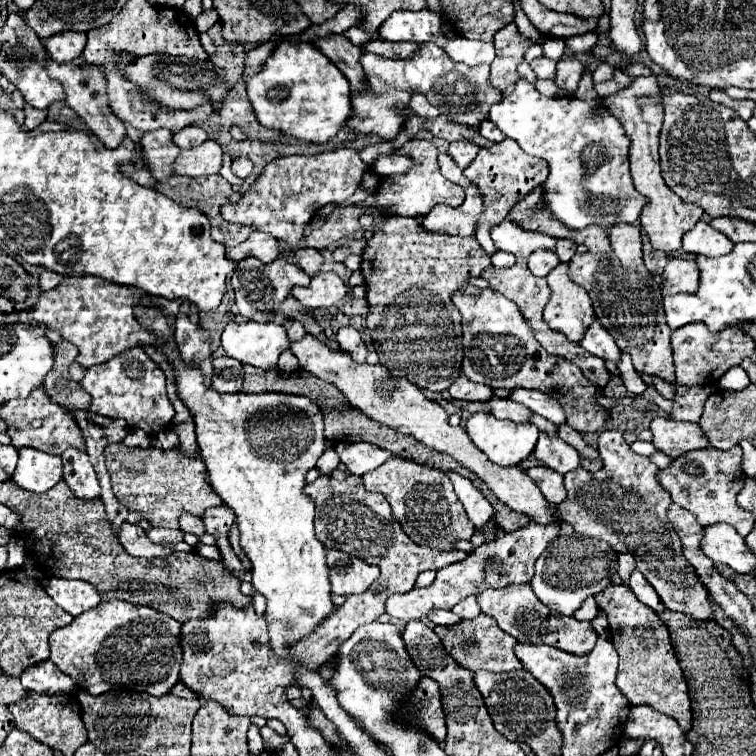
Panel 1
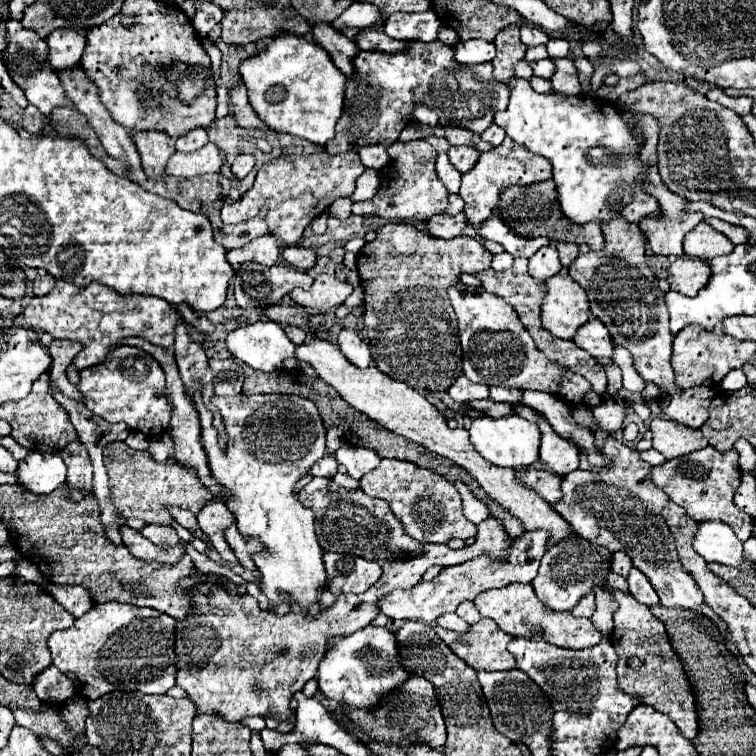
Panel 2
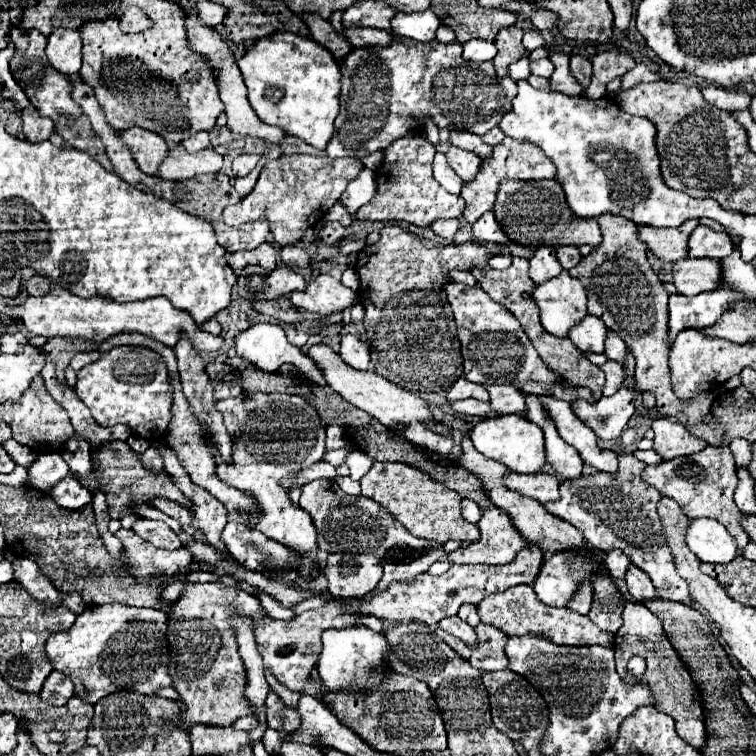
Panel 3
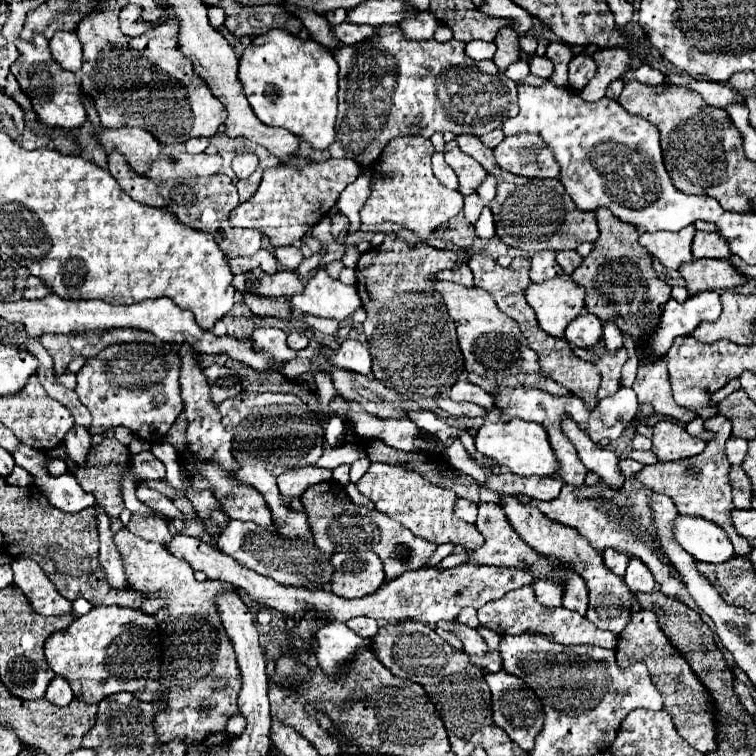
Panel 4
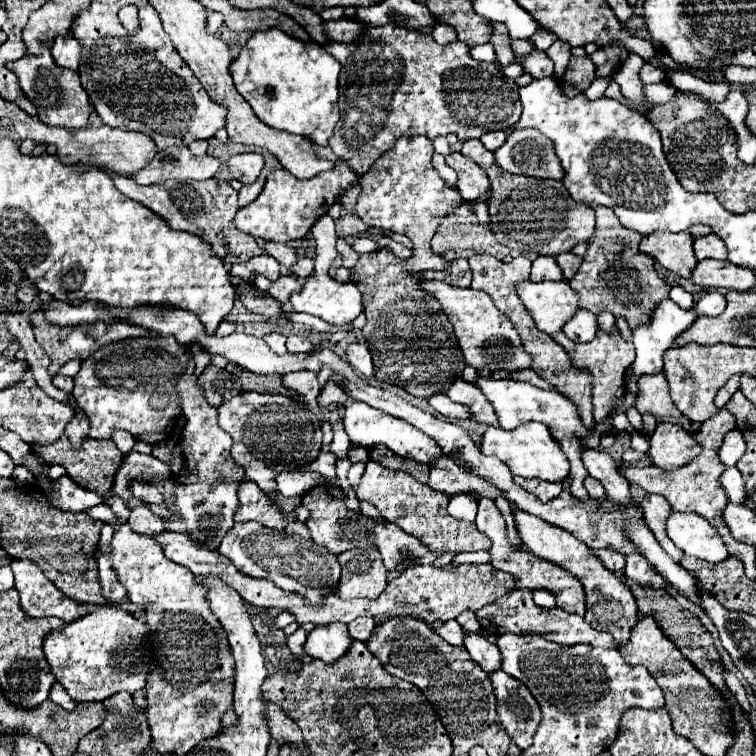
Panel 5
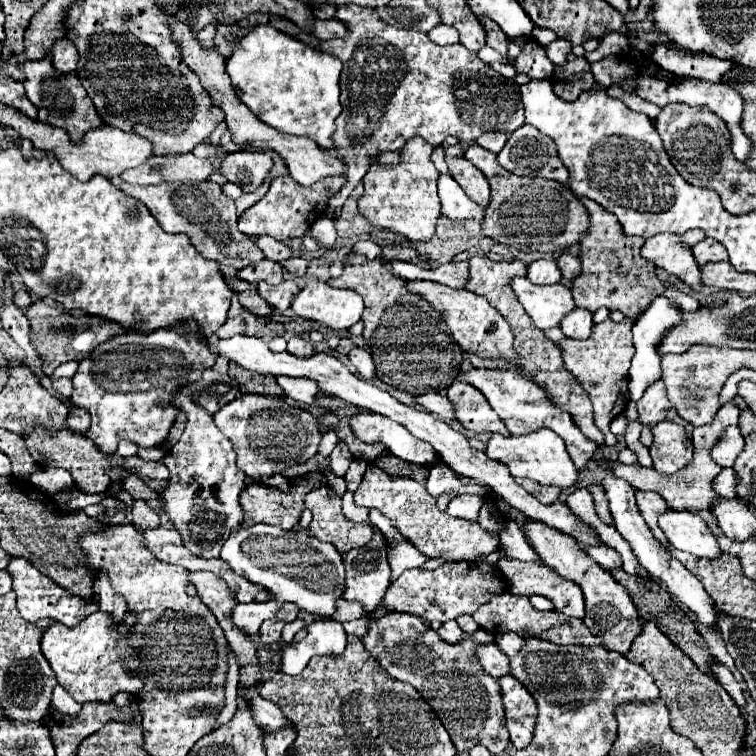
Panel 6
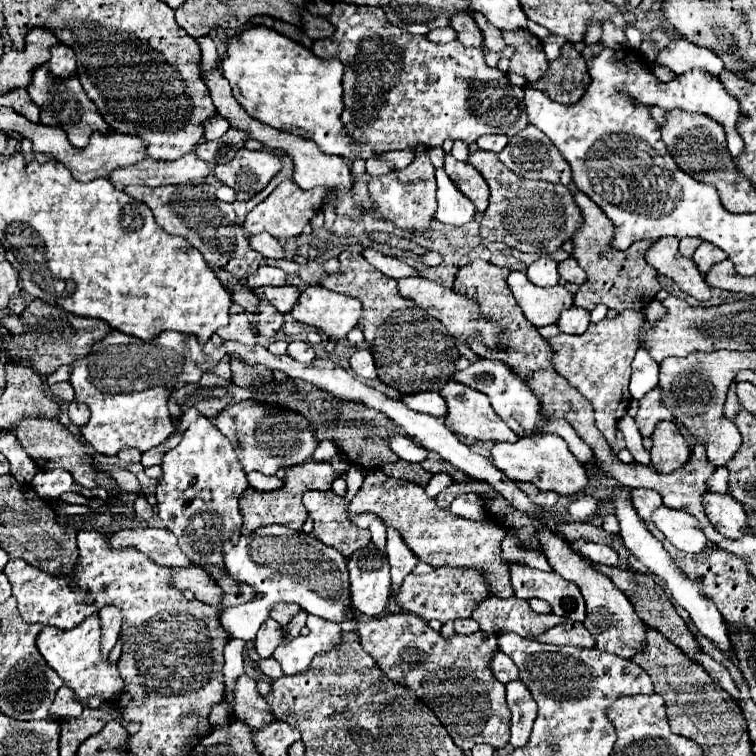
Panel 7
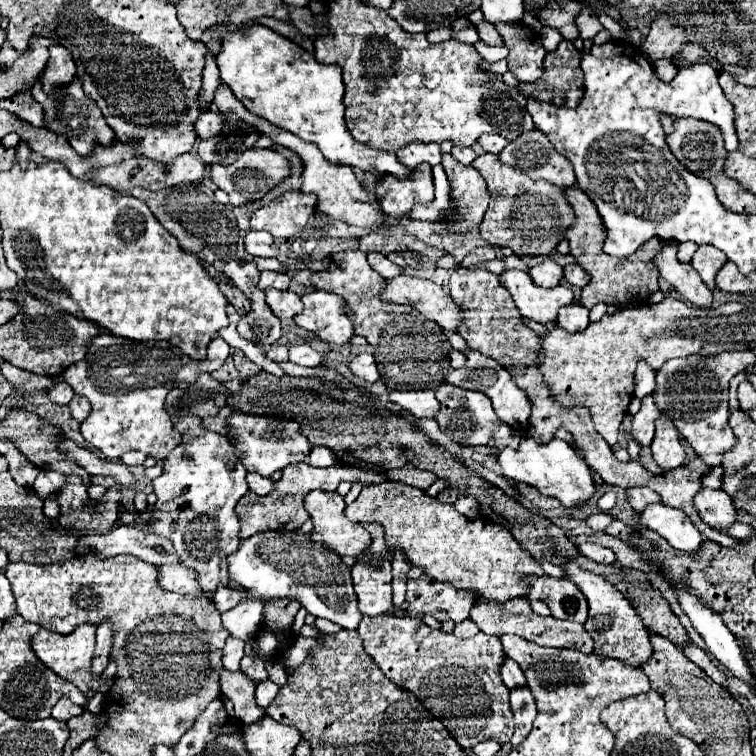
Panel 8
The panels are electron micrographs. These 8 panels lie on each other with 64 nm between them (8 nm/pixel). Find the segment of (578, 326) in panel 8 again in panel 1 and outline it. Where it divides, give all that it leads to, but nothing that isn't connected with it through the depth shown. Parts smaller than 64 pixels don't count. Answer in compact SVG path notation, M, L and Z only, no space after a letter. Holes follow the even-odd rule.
M598 322L588 326L586 336L580 340L580 346L586 352L590 352L590 354L594 354L594 356L598 356L602 360L614 362L614 364L618 364L620 356L622 356L622 352L616 346L616 342L612 342L612 336L608 334L608 330L604 330Z

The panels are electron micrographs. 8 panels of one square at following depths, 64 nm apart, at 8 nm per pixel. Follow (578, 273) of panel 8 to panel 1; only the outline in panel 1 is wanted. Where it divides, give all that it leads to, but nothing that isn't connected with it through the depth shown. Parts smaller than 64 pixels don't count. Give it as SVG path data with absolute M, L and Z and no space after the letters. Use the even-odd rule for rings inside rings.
M558 240L558 244L556 244L556 254L558 254L558 258L562 260L562 262L570 262L570 258L576 254L576 242L572 242L572 240Z

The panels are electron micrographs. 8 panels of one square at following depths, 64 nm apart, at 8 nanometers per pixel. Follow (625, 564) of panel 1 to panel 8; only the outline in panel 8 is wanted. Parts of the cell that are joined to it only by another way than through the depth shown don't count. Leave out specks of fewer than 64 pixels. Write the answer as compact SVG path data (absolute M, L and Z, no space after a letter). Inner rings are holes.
M580 544L578 550L586 558L600 562L600 564L614 564L614 560L616 560L616 556L610 548L604 548L604 546L598 546L598 544Z

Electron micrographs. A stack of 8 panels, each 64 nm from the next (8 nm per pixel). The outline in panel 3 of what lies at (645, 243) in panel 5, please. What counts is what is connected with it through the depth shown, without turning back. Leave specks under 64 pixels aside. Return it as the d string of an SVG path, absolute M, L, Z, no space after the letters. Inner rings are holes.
M696 218L686 220L678 228L654 228L654 226L640 226L638 236L646 242L646 246L652 250L654 256L660 260L680 260L688 258L686 242L692 230L698 226Z

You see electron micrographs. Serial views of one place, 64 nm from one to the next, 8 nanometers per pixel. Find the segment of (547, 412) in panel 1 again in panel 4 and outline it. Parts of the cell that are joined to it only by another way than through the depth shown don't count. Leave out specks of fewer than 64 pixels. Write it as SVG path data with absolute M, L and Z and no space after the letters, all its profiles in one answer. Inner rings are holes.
M568 414L562 418L562 432L576 446L578 456L580 456L582 464L588 470L596 472L612 488L620 488L622 486L624 478L620 474L620 468L618 468L618 456L616 456L616 452L600 448L598 444L594 444L590 440L588 432L582 430Z

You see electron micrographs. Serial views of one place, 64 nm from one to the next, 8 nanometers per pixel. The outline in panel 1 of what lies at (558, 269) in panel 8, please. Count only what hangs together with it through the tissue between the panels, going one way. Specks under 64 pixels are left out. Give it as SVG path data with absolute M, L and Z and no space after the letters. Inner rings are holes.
M536 250L528 256L528 268L534 276L548 276L560 264L556 252L552 250Z

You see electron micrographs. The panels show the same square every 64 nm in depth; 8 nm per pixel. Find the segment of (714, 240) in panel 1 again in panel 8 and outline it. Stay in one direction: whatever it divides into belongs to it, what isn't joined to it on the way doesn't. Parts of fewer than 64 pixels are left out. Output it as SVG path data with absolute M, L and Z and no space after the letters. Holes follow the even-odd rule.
M700 246L696 250L696 254L692 256L692 266L694 270L702 276L702 280L708 284L710 290L714 290L714 276L716 276L716 270L720 270L720 266L726 262L728 258L724 258L724 252L722 250L716 250L714 246Z

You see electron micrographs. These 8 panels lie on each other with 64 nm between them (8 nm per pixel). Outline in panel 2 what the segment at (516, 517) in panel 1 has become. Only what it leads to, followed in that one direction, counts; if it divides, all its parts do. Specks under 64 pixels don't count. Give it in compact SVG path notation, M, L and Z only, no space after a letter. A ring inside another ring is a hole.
M242 364L242 368L244 368L244 376L246 376L244 388L242 388L244 394L282 392L282 394L298 394L298 396L310 398L310 400L318 406L326 430L330 430L332 426L340 428L340 430L344 432L344 434L342 434L342 440L344 440L346 444L352 444L352 446L368 446L368 448L374 448L382 458L400 458L400 460L408 460L408 462L412 462L412 464L416 464L416 466L424 466L424 468L436 470L438 474L444 474L444 478L448 478L450 482L462 480L462 482L466 482L468 486L472 486L472 492L474 492L480 500L484 500L484 504L490 508L490 514L492 514L494 518L498 518L498 522L502 522L504 530L506 530L512 538L516 538L516 536L520 536L520 534L524 532L522 522L520 522L518 518L514 518L508 510L504 510L500 504L496 504L496 502L482 490L482 486L480 486L464 468L460 468L458 464L454 464L450 458L432 454L430 450L424 450L420 444L416 444L416 442L412 442L412 440L408 440L408 438L404 438L404 436L398 436L398 434L394 434L394 432L382 428L382 426L380 426L378 422L374 422L374 420L368 420L362 412L350 408L350 404L348 404L346 400L342 400L342 396L340 396L332 386L328 386L326 382L322 382L322 380L318 380L318 378L312 378L312 376L306 376L306 374L302 374L300 370L290 370L290 372L286 372L286 370L276 370L276 372L268 372L268 374L266 374L266 372L254 370L254 368L244 366L244 364Z

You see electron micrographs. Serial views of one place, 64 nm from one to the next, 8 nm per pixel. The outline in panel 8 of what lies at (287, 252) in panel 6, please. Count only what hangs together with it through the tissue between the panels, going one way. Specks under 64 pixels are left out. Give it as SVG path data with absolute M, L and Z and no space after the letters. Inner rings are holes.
M250 230L244 236L244 244L246 244L248 254L252 254L252 256L266 256L266 258L276 258L278 256L278 246L274 244L272 234L268 234L268 232Z

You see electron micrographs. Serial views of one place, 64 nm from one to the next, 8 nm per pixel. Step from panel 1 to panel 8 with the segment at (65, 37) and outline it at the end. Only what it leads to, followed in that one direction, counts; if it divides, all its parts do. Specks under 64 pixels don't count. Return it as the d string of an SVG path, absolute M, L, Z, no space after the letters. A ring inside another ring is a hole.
M54 44L50 46L50 60L42 72L42 82L48 88L52 86L60 86L60 84L68 84L74 80L76 74L76 64L72 60L72 54L68 48Z

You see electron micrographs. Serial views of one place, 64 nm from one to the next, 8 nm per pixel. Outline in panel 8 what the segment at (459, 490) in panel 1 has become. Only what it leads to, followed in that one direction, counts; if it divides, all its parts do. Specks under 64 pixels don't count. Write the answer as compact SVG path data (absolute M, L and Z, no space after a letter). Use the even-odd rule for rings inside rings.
M462 496L462 498L458 498L458 500L454 502L454 508L456 508L456 512L460 512L462 516L466 516L466 518L470 518L470 520L480 518L480 504L478 504L476 498L472 498L472 496Z

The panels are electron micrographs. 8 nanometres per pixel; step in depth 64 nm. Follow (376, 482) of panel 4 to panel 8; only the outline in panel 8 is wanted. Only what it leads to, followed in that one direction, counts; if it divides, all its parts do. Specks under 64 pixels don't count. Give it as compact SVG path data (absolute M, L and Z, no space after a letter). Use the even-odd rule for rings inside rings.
M384 480L380 484L366 484L360 496L346 506L344 514L352 522L380 522L386 530L388 546L400 546L408 562L424 568L430 578L448 580L456 588L476 590L480 602L506 602L524 596L528 586L522 582L522 576L544 574L504 526L486 520L468 520L452 504L442 506L424 490L402 482Z

